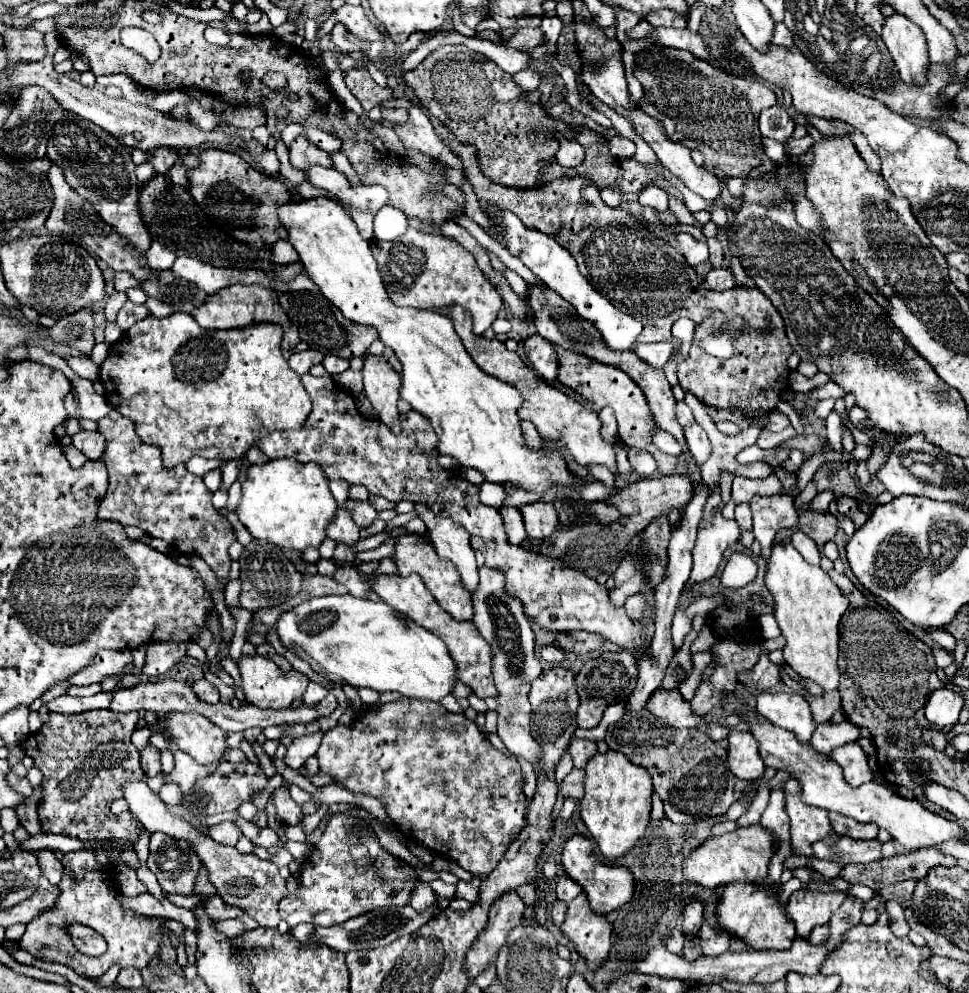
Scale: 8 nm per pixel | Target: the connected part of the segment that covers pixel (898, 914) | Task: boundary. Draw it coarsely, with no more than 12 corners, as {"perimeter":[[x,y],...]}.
{"perimeter":[[889,900],[889,926],[897,938],[905,938],[909,926],[903,908]]}

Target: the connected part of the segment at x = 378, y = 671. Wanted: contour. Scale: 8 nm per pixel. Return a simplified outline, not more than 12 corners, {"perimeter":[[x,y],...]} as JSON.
{"perimeter":[[385,602],[283,612],[287,650],[335,684],[439,702],[441,638]]}

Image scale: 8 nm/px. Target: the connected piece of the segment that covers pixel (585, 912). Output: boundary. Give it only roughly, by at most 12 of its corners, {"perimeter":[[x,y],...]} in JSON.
{"perimeter":[[585,894],[569,904],[561,930],[589,970],[601,968],[613,926]]}

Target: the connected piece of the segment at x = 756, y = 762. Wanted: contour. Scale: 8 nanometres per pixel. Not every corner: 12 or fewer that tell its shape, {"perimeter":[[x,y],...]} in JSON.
{"perimeter":[[729,732],[727,764],[739,780],[759,780],[765,764],[749,732]]}

